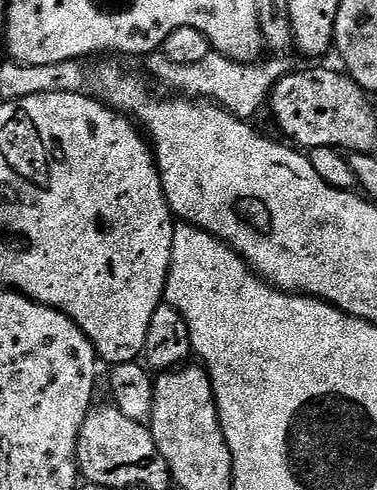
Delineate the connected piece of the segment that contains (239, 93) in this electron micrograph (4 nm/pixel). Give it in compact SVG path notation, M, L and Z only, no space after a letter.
M156 51L146 58L147 69L160 81L161 84L175 95L182 95L188 99L206 99L222 109L228 109L235 116L250 120L263 105L268 102L270 92L282 78L299 72L302 60L298 57L289 57L283 53L273 55L270 61L264 60L256 63L239 62L223 57L220 53L212 51L201 63L173 63L162 52Z

